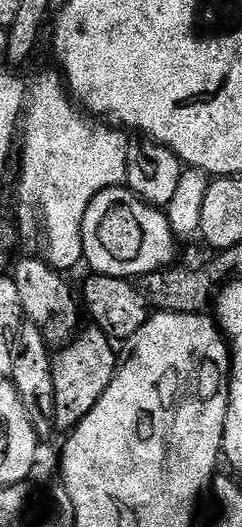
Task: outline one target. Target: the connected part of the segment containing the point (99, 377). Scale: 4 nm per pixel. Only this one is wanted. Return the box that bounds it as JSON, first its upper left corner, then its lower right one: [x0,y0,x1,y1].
[53,327,119,430]

